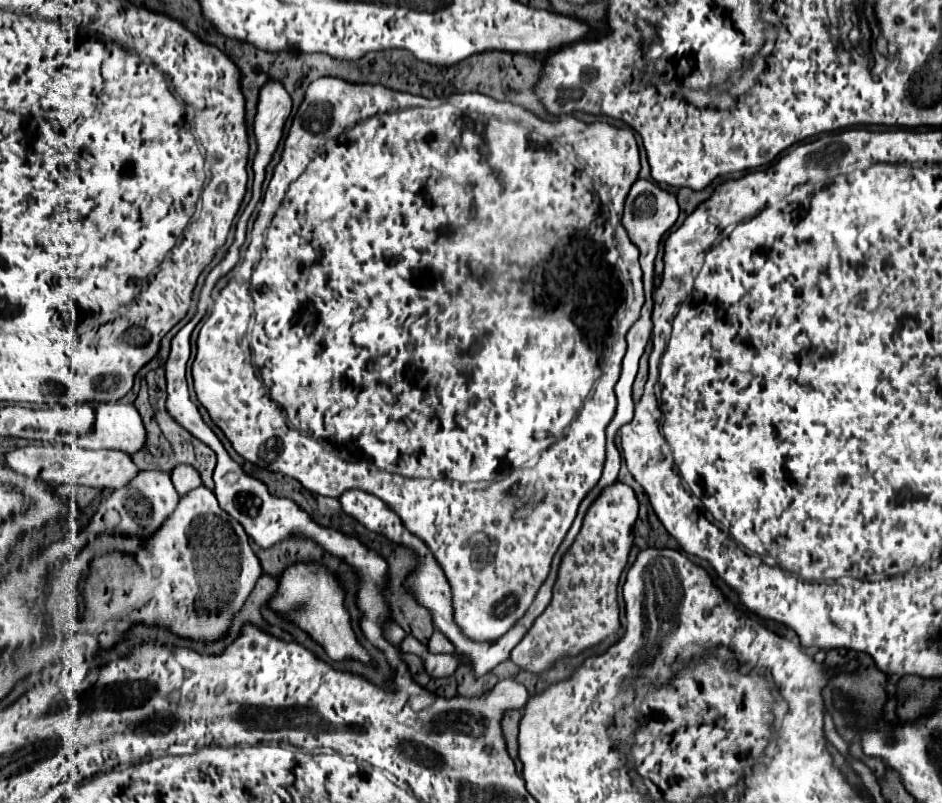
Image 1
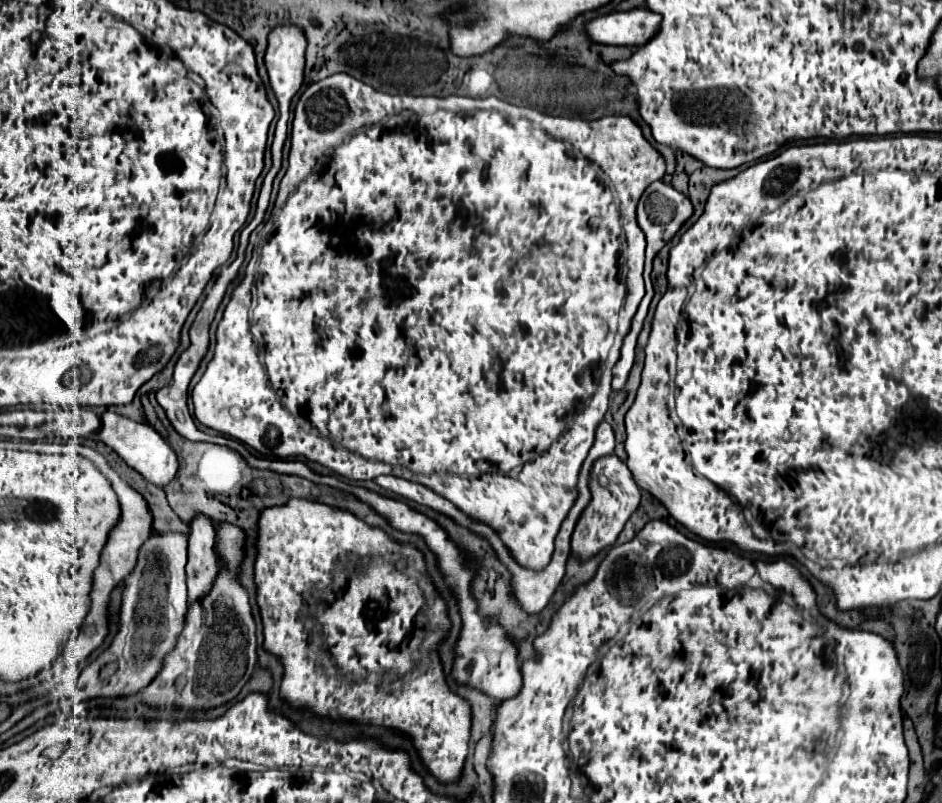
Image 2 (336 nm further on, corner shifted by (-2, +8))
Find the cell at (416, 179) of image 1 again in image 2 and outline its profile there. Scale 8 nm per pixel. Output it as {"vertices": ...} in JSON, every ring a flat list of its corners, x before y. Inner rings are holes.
{"vertices":[[337,73,327,79,321,79,305,89,305,93,299,97,297,107,295,107,295,119,293,119,293,133,291,133,291,148,288,157,287,173,281,180,278,196,275,203,285,203,279,217,275,219,275,233,271,239,263,245,261,257,257,261,257,267,253,272,246,269,244,278,236,285,231,295,229,305,225,307,223,319,219,321,217,327,217,343,215,343,215,355,207,363,207,369,201,377,201,381,193,389,193,403,195,403,195,417,229,437,235,437,243,441,245,445,253,447,257,453,269,459,291,459,295,455,315,461,323,467,329,467,331,471,351,479,351,481,367,481,377,475,397,475,407,481,425,485,433,489,433,493,445,497,457,509,467,513,467,517,473,517,473,521,481,521,489,527,495,529,503,545,513,553,513,559,529,569,529,571,539,571,545,569,545,563,551,561,553,555,553,541,555,535,567,517,569,509,573,507,577,499,577,477,579,469,595,441,595,429,604,419,608,410,609,397,612,393,612,368,620,357,620,349,624,337,630,330,632,319,637,308,645,295,645,285,643,280,644,260,646,239,639,225,635,223,635,207,645,191,647,185,653,181,661,179,665,173,665,161,663,157,649,145,649,141,641,135,639,125,627,117,627,115,607,115,595,121,585,121,585,119,567,119,567,117,549,117,543,115,533,107,516,106,506,101,501,101,497,97,467,97,458,95,449,95,447,97,437,96,414,96,407,94,381,93,373,89,371,85,347,75,347,73],[399,111,399,113,397,113],[567,139,567,141,565,141],[595,169,597,169,597,179,595,179],[611,191,613,191,613,203,611,203],[287,200,287,201,286,201],[628,245,628,254,627,254],[627,257,627,259,626,259],[627,261,627,267,626,267],[253,289,257,293,257,305,253,309,253,321,250,324,250,313,253,301],[255,327,257,339,263,341,263,363,259,361,259,347,255,343,255,333,251,331],[267,363,267,365,265,365],[365,457,365,459,361,459],[521,467,521,473,509,473,513,469],[455,475,455,477,449,477]]}

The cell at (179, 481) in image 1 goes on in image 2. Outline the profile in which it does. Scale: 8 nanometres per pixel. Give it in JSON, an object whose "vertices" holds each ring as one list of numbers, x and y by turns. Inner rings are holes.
{"vertices":[[197,513,197,517,189,523,189,561,185,567,189,601,197,601,209,591,209,585,219,569,219,561,213,551,213,531,213,523,205,517,205,513]]}

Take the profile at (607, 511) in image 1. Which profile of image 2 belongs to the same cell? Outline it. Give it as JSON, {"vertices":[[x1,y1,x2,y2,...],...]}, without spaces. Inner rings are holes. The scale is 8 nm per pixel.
{"vertices":[[617,455,601,457,595,461,591,469,589,487,591,487,591,503,581,513,571,537,571,555,579,557,579,561,587,561,605,547,611,547,641,501,641,491,633,479,633,473]]}

